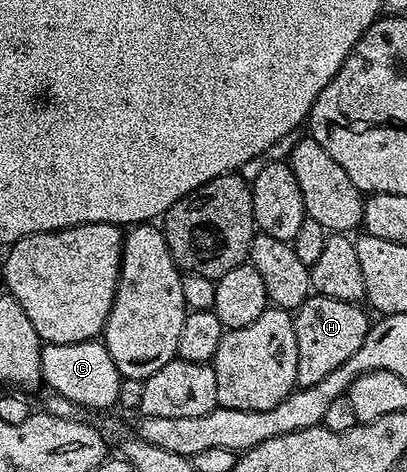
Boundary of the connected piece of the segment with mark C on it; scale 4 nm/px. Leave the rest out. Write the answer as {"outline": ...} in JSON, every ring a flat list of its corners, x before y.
{"outline":[[92,339,75,344,43,343,42,379,51,393,62,395,79,409,110,410,118,403,124,377,118,373,116,362,112,362,112,354,108,354,105,343]]}

